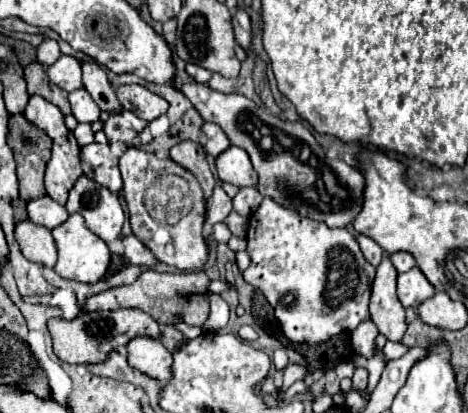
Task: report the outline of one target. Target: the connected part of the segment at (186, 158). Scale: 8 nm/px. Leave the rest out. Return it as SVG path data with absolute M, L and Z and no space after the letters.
M181 141L171 149L171 159L175 163L179 163L181 167L189 169L199 179L199 183L205 191L205 197L209 199L213 193L213 187L215 187L215 179L209 169L209 163L205 159L205 149L195 141Z

